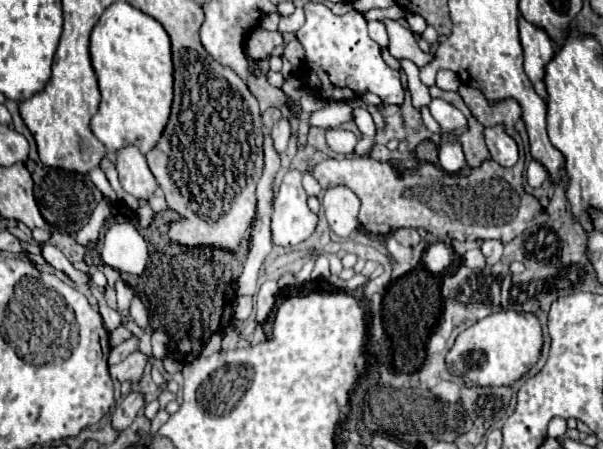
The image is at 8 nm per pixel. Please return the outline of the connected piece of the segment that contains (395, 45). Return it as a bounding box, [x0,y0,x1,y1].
[381,20,433,68]

